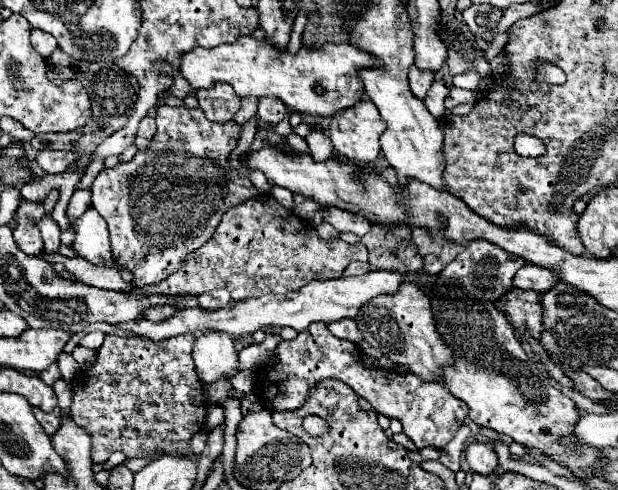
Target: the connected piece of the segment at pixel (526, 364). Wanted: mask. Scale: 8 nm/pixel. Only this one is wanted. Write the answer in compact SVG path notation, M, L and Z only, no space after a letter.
M475 241L469 247L465 247L465 251L457 255L449 265L445 265L443 271L437 275L435 283L429 289L433 317L435 317L441 339L451 347L455 355L453 365L445 367L441 377L443 377L443 383L449 387L449 391L469 405L469 419L475 421L477 425L491 427L503 435L511 435L513 441L543 451L551 459L569 467L571 471L587 473L587 471L593 471L595 459L601 457L599 449L581 447L581 451L571 453L571 451L565 451L561 445L557 445L559 437L569 437L575 423L579 421L575 403L569 397L565 397L555 387L555 383L547 377L547 373L541 371L541 365L535 359L531 359L531 355L523 349L523 345L515 337L515 331L509 319L503 317L503 311L499 311L497 307L499 297L503 297L513 287L511 285L513 275L523 265L525 265L523 259L503 249L497 249L491 243Z

